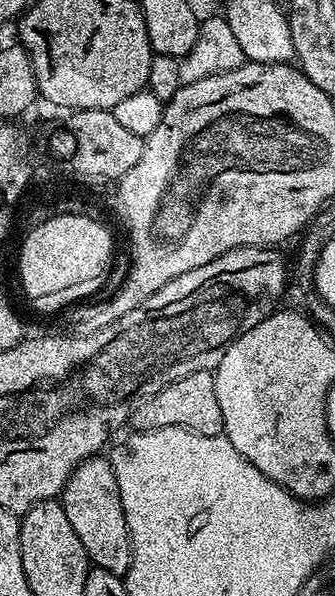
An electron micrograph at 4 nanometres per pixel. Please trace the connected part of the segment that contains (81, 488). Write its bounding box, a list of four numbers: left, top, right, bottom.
[59,456,131,578]

